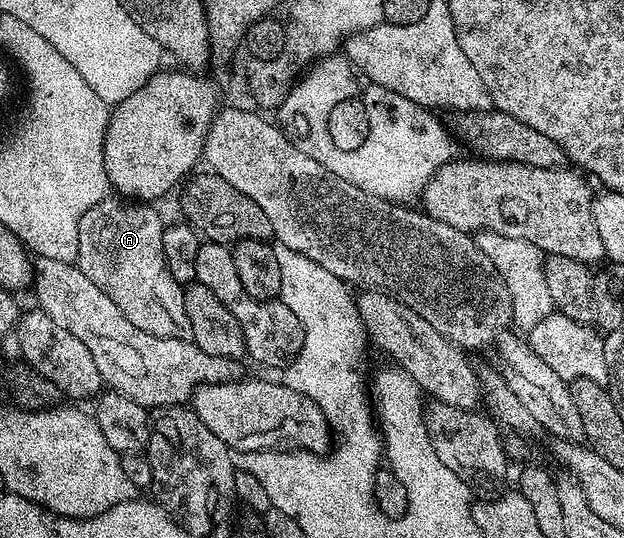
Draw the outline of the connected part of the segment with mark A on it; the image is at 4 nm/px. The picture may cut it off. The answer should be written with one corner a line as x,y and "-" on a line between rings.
106,198
91,206
83,218
79,218
79,242
77,243
76,265
123,310
123,314
139,330
155,334
159,338
179,338
188,340
191,337
191,322
187,319
185,290
177,283
171,270
165,268
163,258
163,230
165,224
149,202
134,202
128,198

